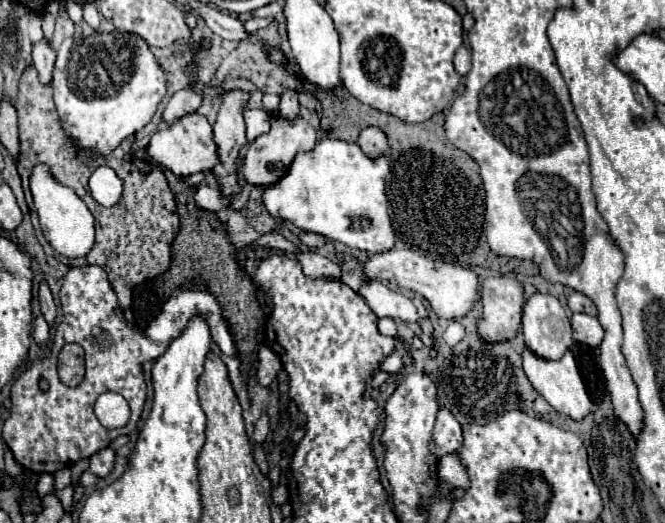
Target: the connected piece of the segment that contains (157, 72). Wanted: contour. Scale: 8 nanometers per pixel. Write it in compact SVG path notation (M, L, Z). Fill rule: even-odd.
M93 31L89 35L77 35L65 39L57 51L53 69L53 99L61 117L63 129L75 139L79 151L93 151L99 155L111 153L125 137L143 129L157 111L157 105L167 93L167 71L161 69L159 61L151 53L145 39L135 33L121 31Z

